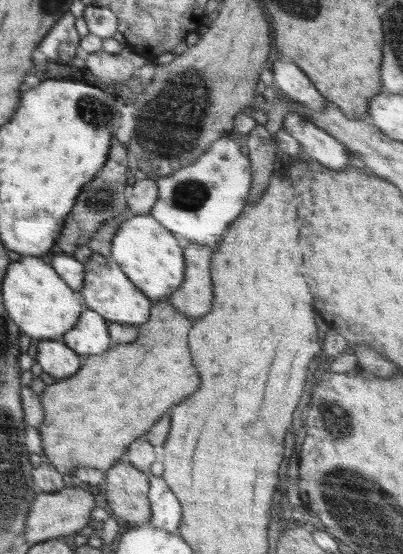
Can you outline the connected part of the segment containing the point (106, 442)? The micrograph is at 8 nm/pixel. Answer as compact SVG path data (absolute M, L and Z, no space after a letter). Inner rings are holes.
M204 244L184 248L186 268L182 284L167 299L152 305L149 319L139 325L139 337L102 354L89 355L84 370L74 375L76 378L66 377L41 392L45 420L37 429L42 438L43 458L58 472L72 476L80 466L107 471L164 414L164 404L172 408L198 390L200 378L192 366L186 340L192 324L208 314L212 306L209 266L213 253L214 248Z

